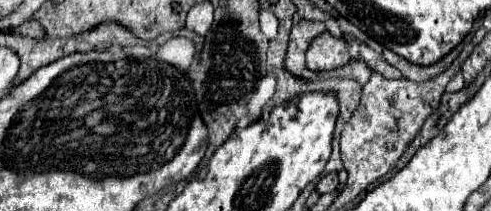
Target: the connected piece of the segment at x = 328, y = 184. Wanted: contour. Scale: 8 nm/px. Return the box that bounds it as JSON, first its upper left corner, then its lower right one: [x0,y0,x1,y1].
[316,171,338,195]

